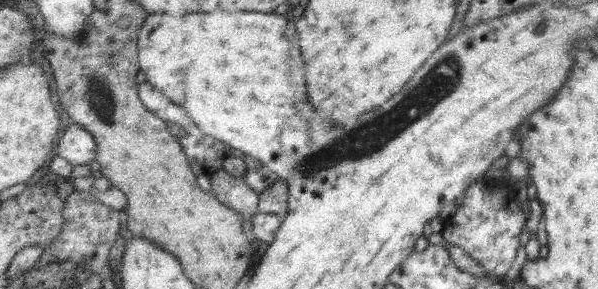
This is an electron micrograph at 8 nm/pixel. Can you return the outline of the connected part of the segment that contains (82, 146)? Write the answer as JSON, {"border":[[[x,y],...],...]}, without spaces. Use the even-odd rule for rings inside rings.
{"border":[[[74,123],[57,142],[57,154],[67,158],[74,166],[88,164],[97,160],[98,143],[89,129]]]}

